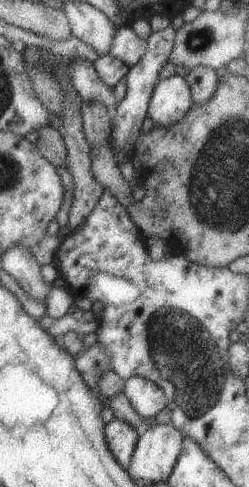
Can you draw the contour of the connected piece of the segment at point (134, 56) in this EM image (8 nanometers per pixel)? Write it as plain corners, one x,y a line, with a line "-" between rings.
125,24
115,29
108,55
130,68
143,57
146,47
147,41
138,37
128,24

